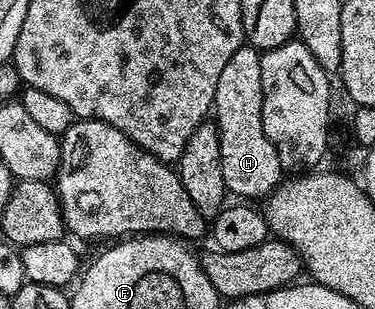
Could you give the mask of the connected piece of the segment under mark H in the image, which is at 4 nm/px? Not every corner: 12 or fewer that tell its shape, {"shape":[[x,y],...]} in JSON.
{"shape":[[261,54],[227,60],[211,114],[226,191],[268,199],[283,181],[263,132]]}

